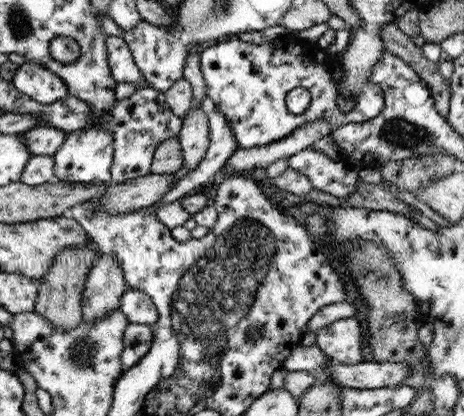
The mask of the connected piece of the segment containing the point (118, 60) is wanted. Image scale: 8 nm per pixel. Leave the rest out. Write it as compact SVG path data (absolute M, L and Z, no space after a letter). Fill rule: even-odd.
M119 36L106 37L106 44L107 52L109 52L107 53L109 70L116 82L118 84L127 82L127 84L133 84L137 89L149 87L149 81L145 79L145 75L135 64L131 50L123 38L119 38Z

